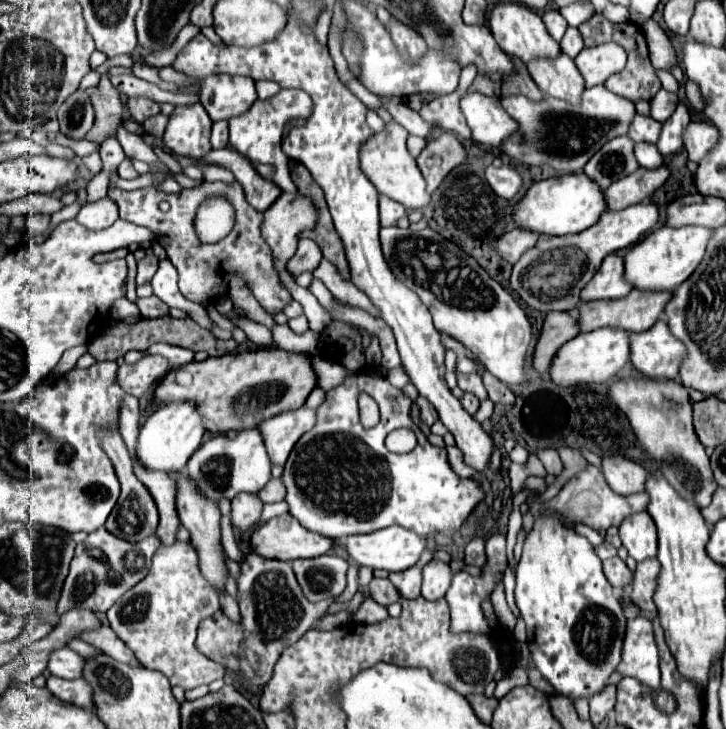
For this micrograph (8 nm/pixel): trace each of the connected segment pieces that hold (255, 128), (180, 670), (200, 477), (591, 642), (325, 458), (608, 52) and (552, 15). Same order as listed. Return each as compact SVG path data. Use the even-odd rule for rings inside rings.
M281 89L281 93L277 93L271 99L257 99L251 109L247 109L245 113L231 117L229 119L229 145L233 149L237 149L241 155L249 157L251 161L257 163L269 163L275 167L275 175L273 181L283 189L283 191L295 191L295 185L291 181L289 169L287 169L287 155L283 155L281 151L281 137L283 137L283 127L291 117L309 117L311 115L311 97L305 91L295 91L295 89Z
M175 541L155 551L147 577L111 605L107 619L117 637L131 647L143 667L163 673L171 685L193 689L221 679L227 671L221 663L207 659L195 649L197 625L219 609L217 591L209 583L203 583L199 575L195 549L185 541Z
M245 429L233 437L217 435L207 439L199 451L191 455L187 463L187 477L207 499L215 503L219 503L223 495L231 501L239 493L257 493L271 479L271 465L263 447L263 437L257 429Z
M539 513L533 529L527 533L523 555L517 567L515 603L527 625L527 645L541 675L555 687L559 695L569 699L591 697L605 687L607 677L621 663L625 617L617 591L603 575L601 561L593 551L593 545L573 527L565 525L555 513Z
M361 369L349 371L341 385L325 393L325 401L317 407L315 427L299 439L287 459L283 483L287 487L285 501L289 503L289 513L305 529L327 535L329 539L343 539L357 533L373 533L391 525L399 525L421 537L429 537L435 531L447 533L459 529L485 497L481 483L477 479L461 479L459 475L455 475L449 465L447 451L427 441L423 431L411 421L409 411L411 399L401 389L393 387L385 377L371 375ZM361 393L371 395L381 409L381 421L371 429L365 429L359 421L357 399ZM399 427L407 427L417 435L417 447L403 455L391 453L385 447L385 437Z
M601 43L595 47L585 47L577 57L575 65L585 79L585 87L595 87L605 83L613 73L625 67L627 53L619 43Z
M555 9L545 11L545 13L543 13L543 23L545 23L547 31L551 33L551 37L553 37L555 41L561 41L563 33L565 33L565 29L567 29L567 21L561 17L561 13L555 11Z

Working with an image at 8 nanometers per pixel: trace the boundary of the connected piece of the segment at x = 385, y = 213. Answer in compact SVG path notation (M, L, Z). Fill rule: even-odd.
M385 195L379 197L379 217L381 217L381 227L395 225L397 219L401 219L403 215L407 215L407 209L405 209L401 203L397 203L397 201L393 201L393 199L385 197Z

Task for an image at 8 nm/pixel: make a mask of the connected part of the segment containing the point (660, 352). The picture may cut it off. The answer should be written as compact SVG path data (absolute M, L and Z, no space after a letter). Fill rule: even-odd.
M659 319L651 329L629 335L633 367L655 379L675 379L683 359L683 343L669 333L669 327Z

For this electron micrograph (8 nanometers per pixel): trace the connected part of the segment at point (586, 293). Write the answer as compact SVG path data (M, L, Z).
M613 253L609 255L599 273L583 287L581 299L595 301L595 299L621 299L631 291L631 285L623 279L623 257Z

